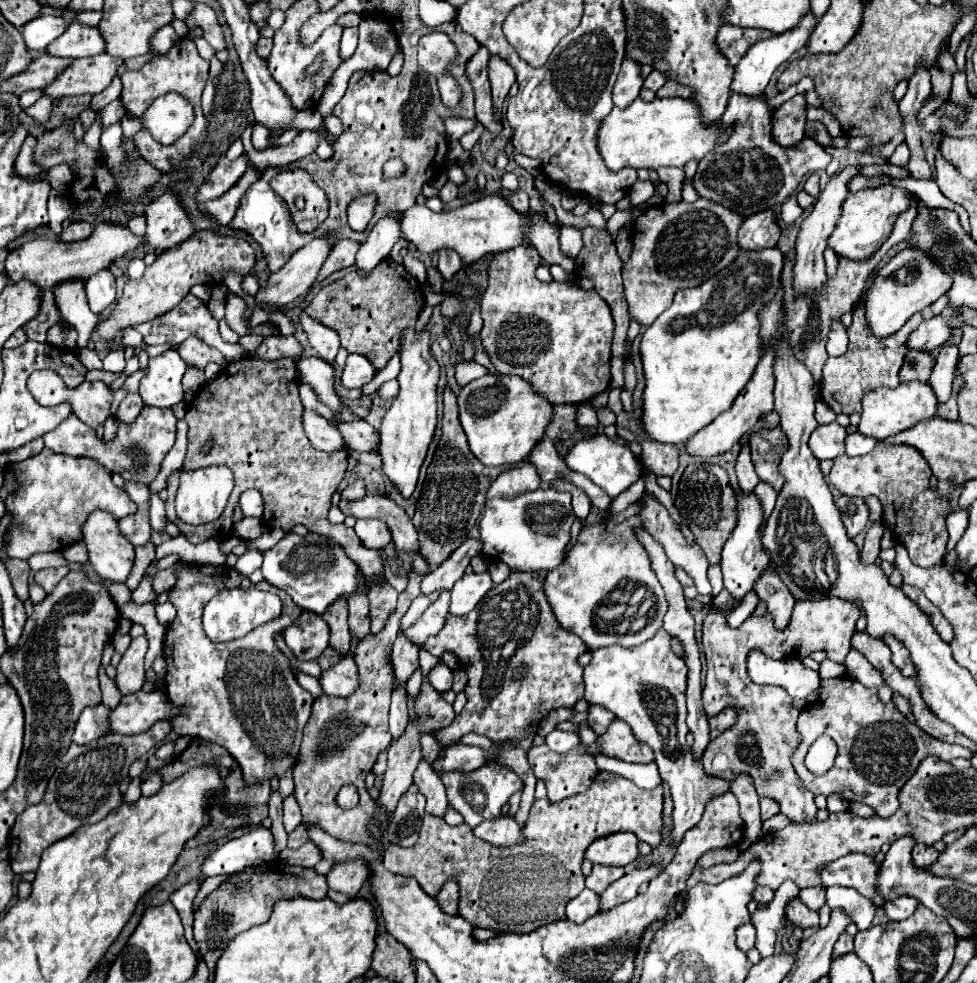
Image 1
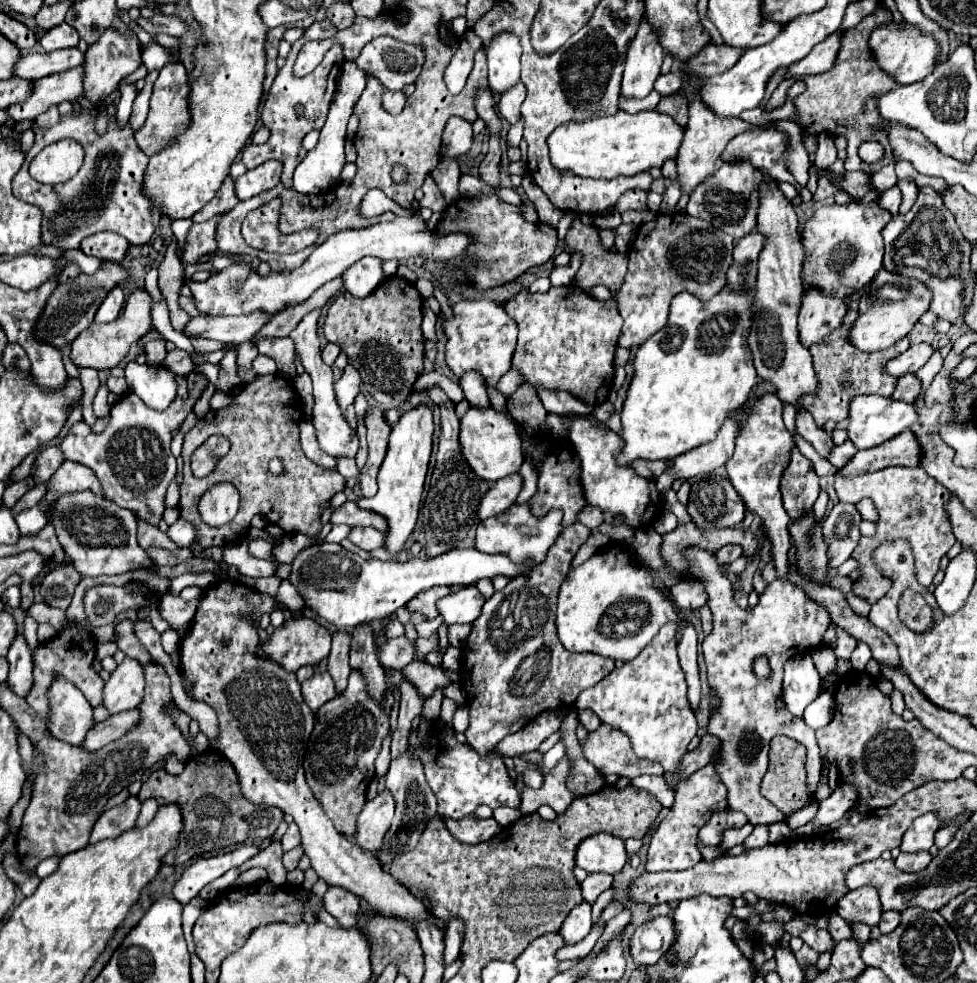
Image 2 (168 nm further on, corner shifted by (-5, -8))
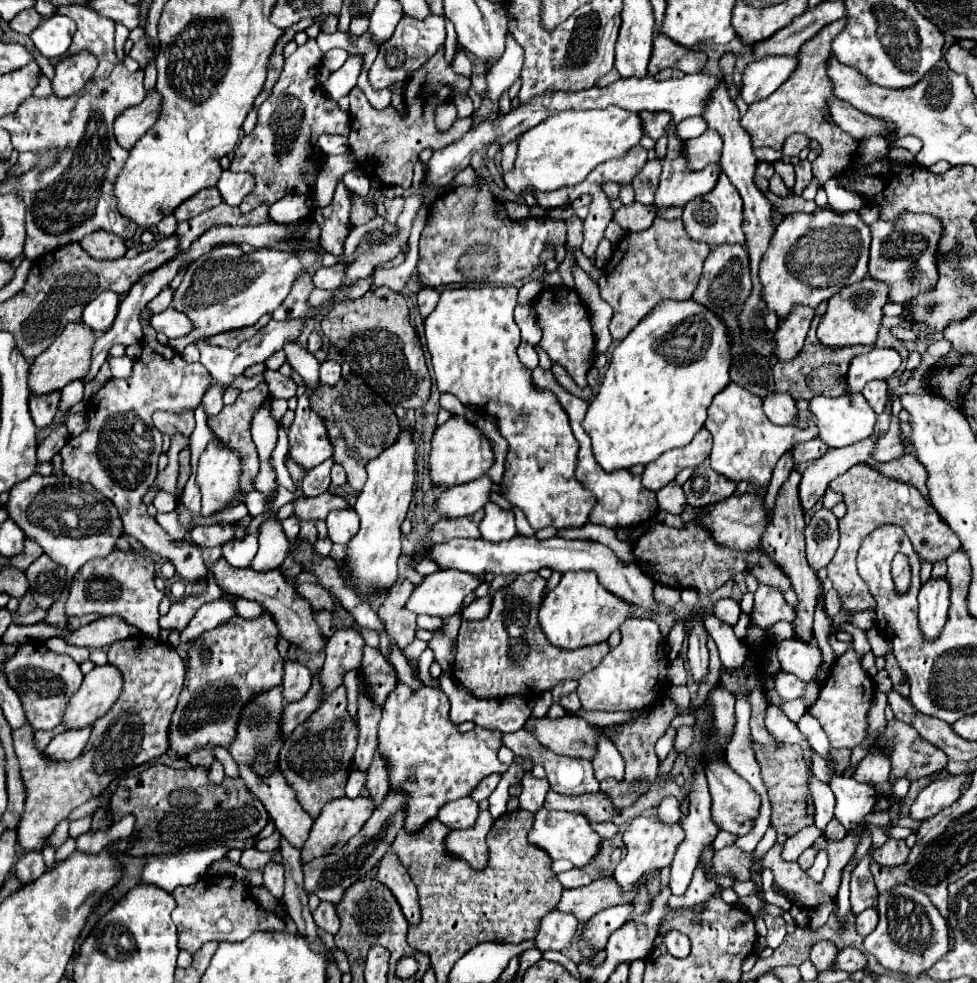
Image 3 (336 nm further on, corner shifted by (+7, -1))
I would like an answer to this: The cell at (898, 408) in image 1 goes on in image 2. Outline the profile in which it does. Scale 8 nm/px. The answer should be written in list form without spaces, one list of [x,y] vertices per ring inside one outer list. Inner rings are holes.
[[[854,396],[854,400],[850,402],[850,408],[848,408],[850,424],[848,424],[846,432],[856,448],[874,448],[874,446],[880,446],[886,440],[898,436],[902,430],[910,428],[910,424],[914,424],[916,418],[918,418],[918,414],[916,414],[914,404],[896,402],[896,400],[884,398],[884,396]]]

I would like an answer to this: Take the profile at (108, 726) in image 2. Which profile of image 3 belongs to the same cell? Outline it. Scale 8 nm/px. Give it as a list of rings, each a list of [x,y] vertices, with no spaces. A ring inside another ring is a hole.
[[[86,725],[86,727],[70,729],[70,731],[64,731],[64,733],[56,735],[50,741],[50,745],[44,749],[44,753],[50,759],[64,759],[64,761],[70,761],[70,759],[78,757],[88,743],[88,737],[92,733],[90,729],[92,729],[92,725]]]

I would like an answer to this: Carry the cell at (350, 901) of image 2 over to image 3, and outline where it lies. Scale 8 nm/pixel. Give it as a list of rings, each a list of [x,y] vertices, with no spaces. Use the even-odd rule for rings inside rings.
[[[320,901],[320,905],[316,907],[316,911],[312,913],[314,915],[314,921],[318,927],[322,927],[324,931],[336,935],[338,933],[338,927],[340,927],[340,919],[338,919],[338,913],[336,913],[336,905],[330,903],[330,901]]]

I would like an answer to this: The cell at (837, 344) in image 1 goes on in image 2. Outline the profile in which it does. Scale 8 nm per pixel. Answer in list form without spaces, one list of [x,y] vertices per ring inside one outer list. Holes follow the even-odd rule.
[[[808,290],[802,298],[802,308],[798,316],[800,340],[810,348],[836,330],[842,324],[842,316],[846,314],[846,304],[838,298],[822,296],[818,290]]]

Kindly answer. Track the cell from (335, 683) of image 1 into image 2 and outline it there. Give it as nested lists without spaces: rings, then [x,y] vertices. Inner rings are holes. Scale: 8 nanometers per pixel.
[[[316,672],[312,678],[302,682],[302,698],[312,708],[312,712],[316,712],[322,704],[332,700],[334,696],[336,696],[334,680],[328,672],[324,672],[324,674]]]

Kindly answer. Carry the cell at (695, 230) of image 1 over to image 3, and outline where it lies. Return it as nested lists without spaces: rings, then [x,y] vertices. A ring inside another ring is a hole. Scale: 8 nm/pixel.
[[[656,217],[652,227],[638,233],[626,233],[602,269],[602,277],[598,281],[602,299],[614,309],[610,335],[622,341],[662,299],[692,299],[708,253],[710,245],[688,237],[682,219],[668,221]]]

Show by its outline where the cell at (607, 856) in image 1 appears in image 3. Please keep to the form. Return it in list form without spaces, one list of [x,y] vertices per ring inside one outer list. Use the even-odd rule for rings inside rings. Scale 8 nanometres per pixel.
[[[538,809],[534,815],[534,827],[530,831],[530,843],[546,849],[552,859],[568,859],[574,867],[586,867],[600,853],[600,835],[590,827],[588,819],[578,813]]]

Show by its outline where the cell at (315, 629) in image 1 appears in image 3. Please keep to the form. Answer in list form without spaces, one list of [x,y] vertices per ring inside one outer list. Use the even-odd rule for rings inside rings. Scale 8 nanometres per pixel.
[[[262,613],[258,619],[234,617],[232,621],[200,635],[202,645],[210,647],[210,661],[200,659],[196,647],[190,649],[190,671],[170,725],[170,747],[178,751],[180,757],[202,745],[230,745],[242,705],[254,693],[282,683],[284,661],[278,655],[278,637],[280,631],[270,613]]]

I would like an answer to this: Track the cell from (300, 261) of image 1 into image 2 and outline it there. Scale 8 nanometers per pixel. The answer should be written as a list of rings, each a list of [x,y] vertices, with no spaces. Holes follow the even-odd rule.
[[[252,312],[248,316],[196,316],[184,326],[184,334],[192,338],[220,340],[228,344],[240,344],[252,340],[252,336],[270,320],[264,312]]]

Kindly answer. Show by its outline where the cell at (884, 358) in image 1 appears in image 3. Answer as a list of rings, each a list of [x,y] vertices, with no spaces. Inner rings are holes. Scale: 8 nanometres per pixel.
[[[816,315],[812,319],[810,331],[806,335],[806,343],[802,351],[792,359],[792,361],[778,361],[772,371],[774,371],[774,393],[790,393],[794,399],[806,399],[812,401],[816,395],[828,395],[828,397],[838,397],[848,393],[848,383],[846,375],[850,369],[850,361],[858,355],[858,349],[854,347],[826,347],[818,341],[816,329],[822,321],[822,315]]]

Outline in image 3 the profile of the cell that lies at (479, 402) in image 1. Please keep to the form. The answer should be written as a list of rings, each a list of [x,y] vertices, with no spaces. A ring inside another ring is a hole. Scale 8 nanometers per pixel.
[[[454,415],[444,425],[436,427],[432,437],[432,449],[430,449],[430,465],[428,465],[434,487],[452,487],[452,485],[474,481],[486,475],[492,463],[494,463],[492,443],[482,433],[482,429],[468,423],[464,417]]]

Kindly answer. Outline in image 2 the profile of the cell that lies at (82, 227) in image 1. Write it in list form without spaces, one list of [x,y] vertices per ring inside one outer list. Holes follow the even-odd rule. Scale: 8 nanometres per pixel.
[[[98,232],[94,236],[88,236],[80,248],[86,256],[96,256],[100,260],[110,262],[122,262],[128,246],[130,242],[114,232]]]

